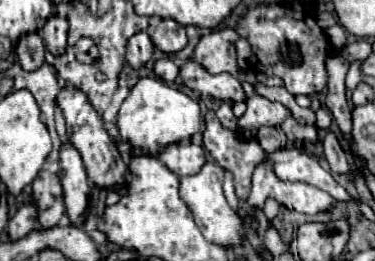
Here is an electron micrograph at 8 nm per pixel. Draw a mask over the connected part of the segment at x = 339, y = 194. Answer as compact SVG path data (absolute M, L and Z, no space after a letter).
M279 149L271 155L273 169L283 181L303 181L327 191L335 201L351 203L353 197L325 171L317 159L309 157L303 149Z

